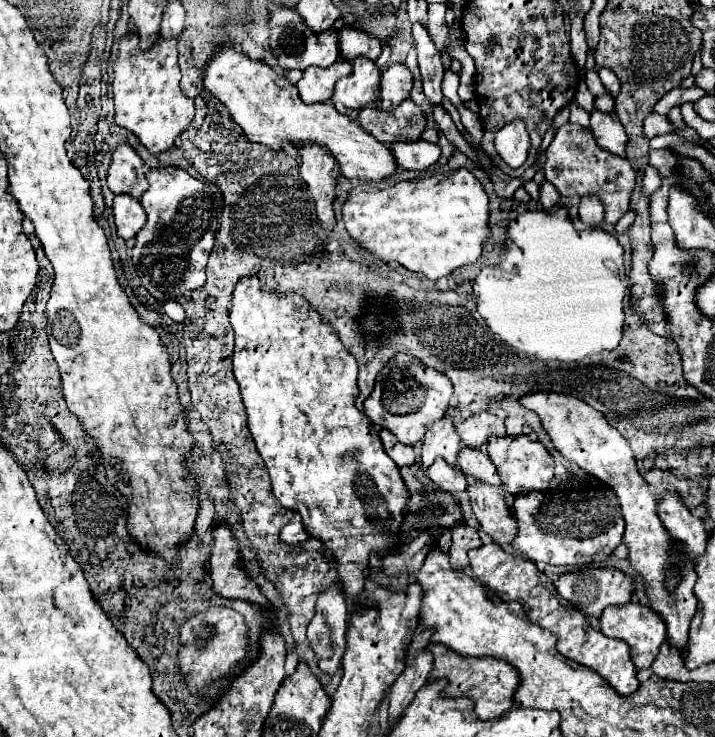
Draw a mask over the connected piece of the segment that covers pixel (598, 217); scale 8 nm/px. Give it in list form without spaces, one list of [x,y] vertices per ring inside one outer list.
[[[586,195],[580,199],[580,219],[590,227],[600,227],[604,221],[604,203],[596,199],[596,195]]]

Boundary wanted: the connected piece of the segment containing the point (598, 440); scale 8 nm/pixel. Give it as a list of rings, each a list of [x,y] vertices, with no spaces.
[[[536,391],[536,393],[528,393],[528,395],[520,397],[520,403],[540,417],[554,447],[568,461],[578,463],[578,467],[582,467],[590,475],[598,477],[604,485],[608,485],[618,495],[620,505],[622,505],[622,515],[626,521],[624,541],[630,551],[628,559],[630,559],[632,567],[642,573],[642,577],[646,581],[646,591],[648,591],[650,603],[662,615],[662,619],[668,627],[668,643],[676,649],[684,649],[684,645],[688,641],[688,627],[696,613],[696,597],[694,597],[692,589],[694,589],[694,583],[698,577],[694,573],[694,565],[684,559],[684,563],[680,563],[682,581],[678,583],[676,591],[668,593],[664,589],[664,583],[662,583],[664,567],[674,557],[672,547],[676,547],[676,543],[670,539],[668,531],[664,529],[662,521],[658,519],[656,499],[654,499],[648,483],[640,477],[640,473],[636,469],[636,459],[634,459],[634,453],[632,453],[628,441],[618,433],[618,429],[614,429],[604,419],[604,415],[600,411],[592,409],[578,397],[562,395],[562,393],[554,393],[554,391]]]

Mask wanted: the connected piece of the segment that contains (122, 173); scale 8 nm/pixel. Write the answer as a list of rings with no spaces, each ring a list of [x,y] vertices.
[[[126,143],[118,145],[112,163],[108,169],[108,187],[114,195],[132,195],[140,199],[142,193],[148,189],[148,181],[144,175],[144,161],[140,155]]]

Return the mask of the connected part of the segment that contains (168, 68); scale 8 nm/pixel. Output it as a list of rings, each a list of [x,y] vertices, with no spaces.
[[[128,33],[122,39],[112,81],[116,109],[114,121],[132,131],[152,155],[168,151],[174,145],[174,139],[184,133],[194,119],[194,103],[180,91],[178,83],[180,69],[176,43],[154,45],[148,51],[140,51],[138,37],[134,33]]]

